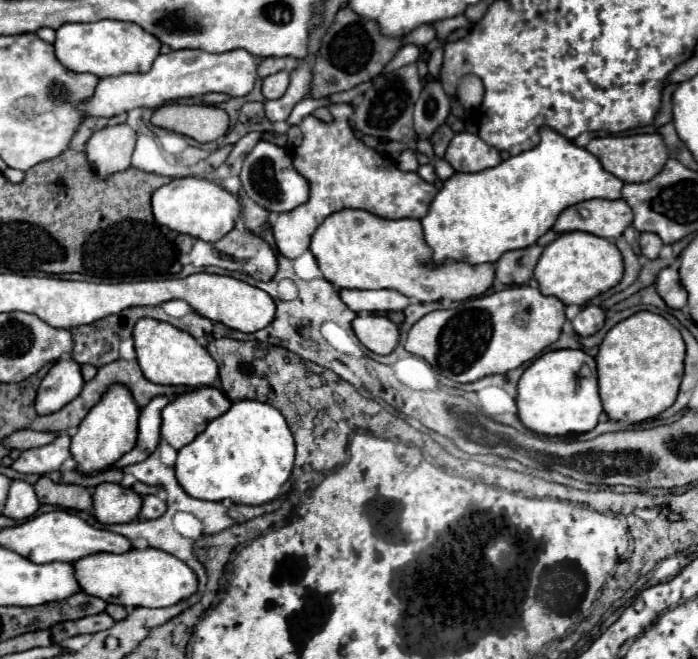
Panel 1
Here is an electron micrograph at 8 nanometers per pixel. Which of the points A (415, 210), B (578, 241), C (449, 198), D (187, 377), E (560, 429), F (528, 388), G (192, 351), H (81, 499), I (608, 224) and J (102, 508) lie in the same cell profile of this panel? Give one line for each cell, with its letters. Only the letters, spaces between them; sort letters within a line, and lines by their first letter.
A
B
C
D G
E F
H
I
J

